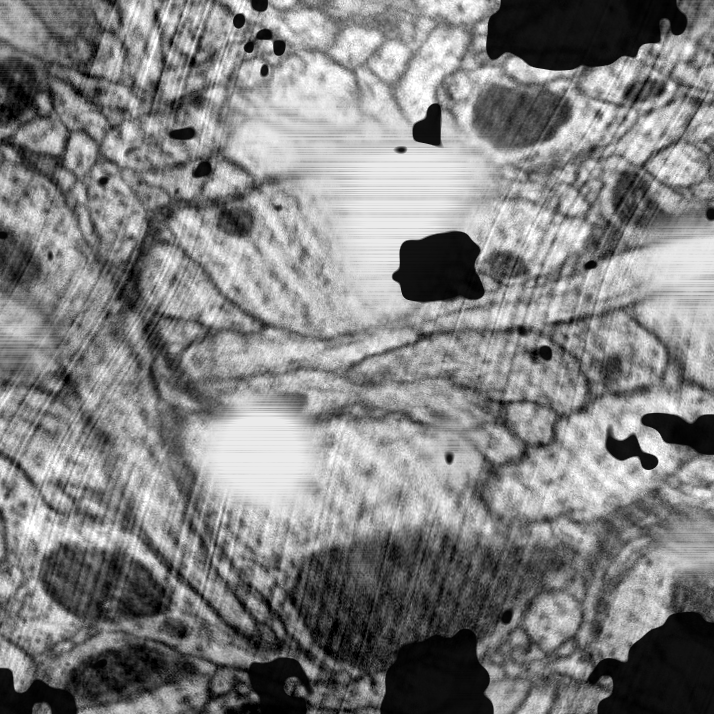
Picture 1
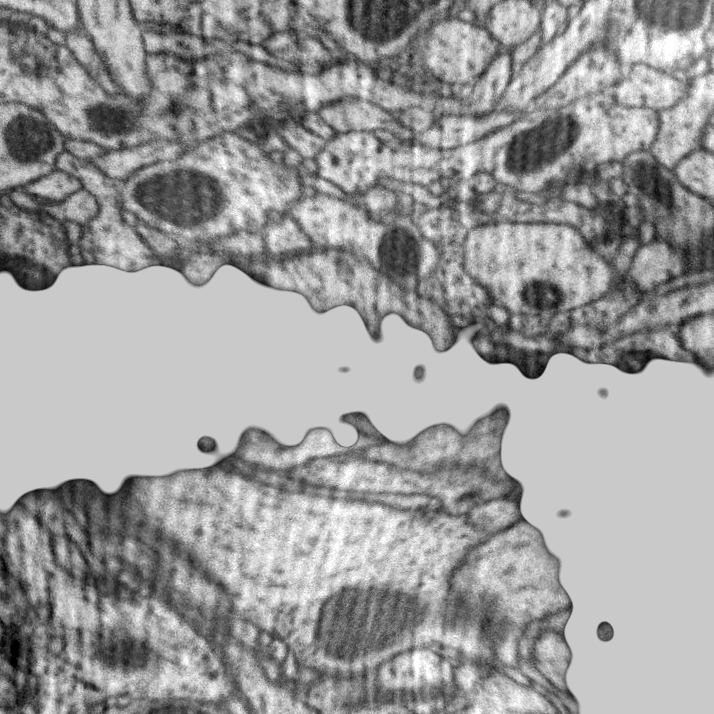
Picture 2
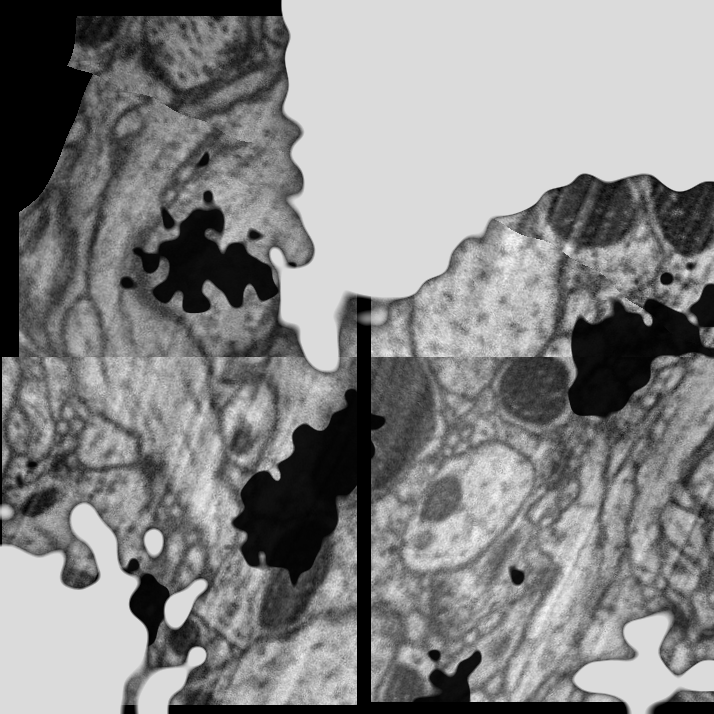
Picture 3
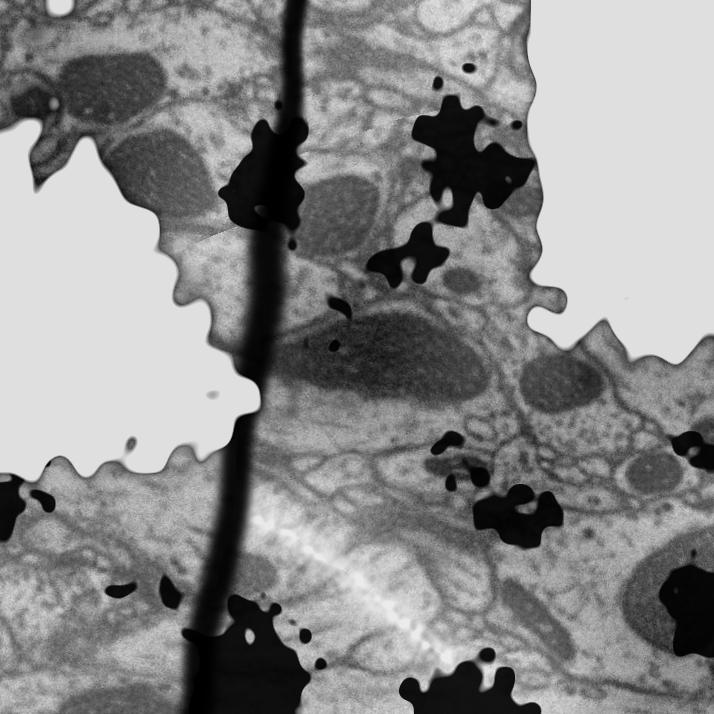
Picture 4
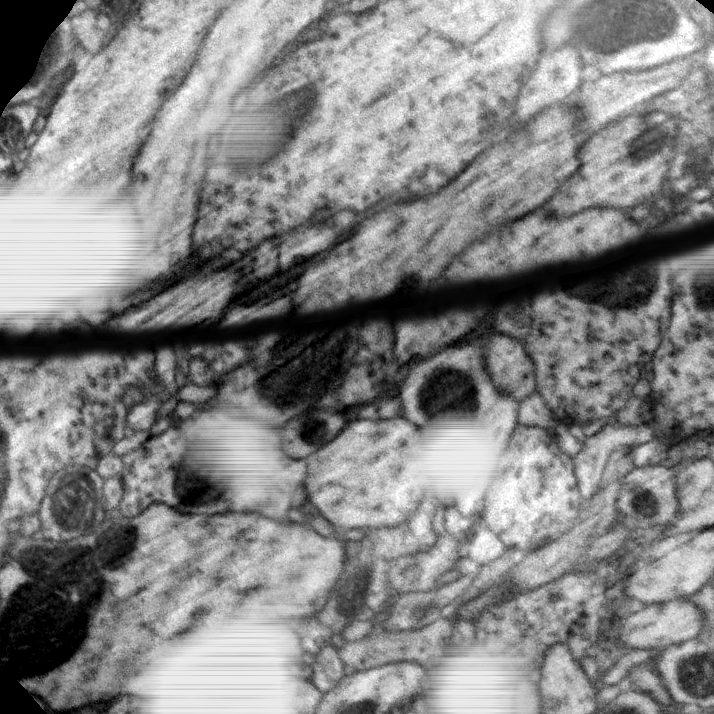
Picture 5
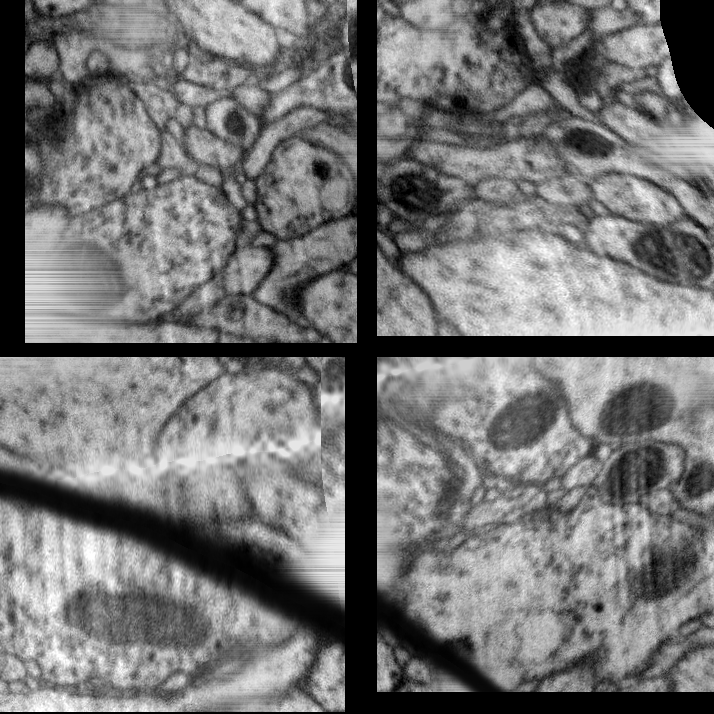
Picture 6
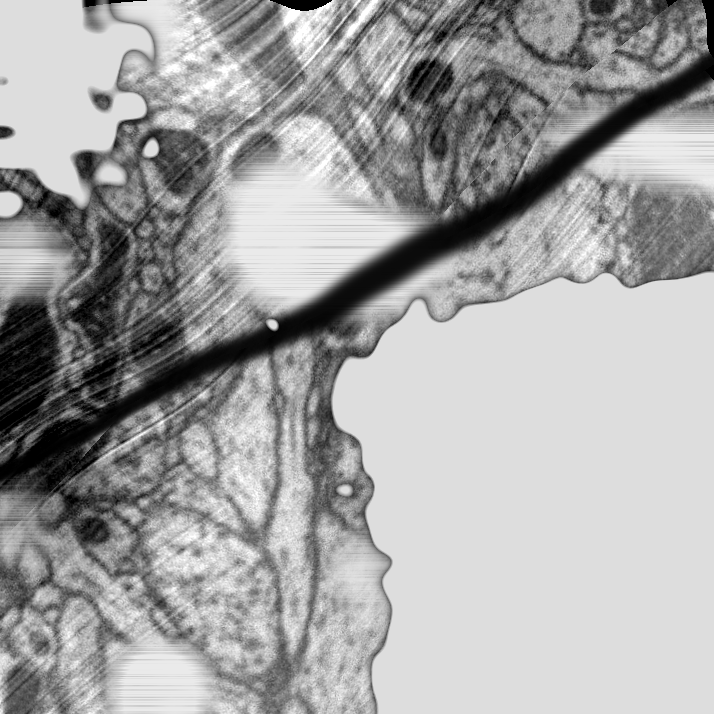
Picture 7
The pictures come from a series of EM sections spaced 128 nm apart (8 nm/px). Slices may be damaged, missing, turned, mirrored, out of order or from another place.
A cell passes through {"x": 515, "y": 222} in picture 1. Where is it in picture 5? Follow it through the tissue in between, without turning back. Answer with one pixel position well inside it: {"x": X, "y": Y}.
{"x": 370, "y": 473}

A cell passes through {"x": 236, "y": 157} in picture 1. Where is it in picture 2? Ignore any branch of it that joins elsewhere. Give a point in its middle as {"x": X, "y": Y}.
{"x": 396, "y": 247}

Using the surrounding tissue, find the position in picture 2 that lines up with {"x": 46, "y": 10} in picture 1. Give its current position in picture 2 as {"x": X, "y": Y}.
{"x": 31, "y": 73}

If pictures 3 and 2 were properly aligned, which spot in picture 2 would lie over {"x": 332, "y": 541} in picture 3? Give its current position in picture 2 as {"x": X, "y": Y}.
{"x": 601, "y": 358}

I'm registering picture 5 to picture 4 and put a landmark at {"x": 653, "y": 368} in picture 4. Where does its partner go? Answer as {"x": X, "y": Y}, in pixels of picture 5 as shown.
{"x": 161, "y": 564}

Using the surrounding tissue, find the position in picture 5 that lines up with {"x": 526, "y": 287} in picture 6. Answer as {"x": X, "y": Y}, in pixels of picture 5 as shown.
{"x": 289, "y": 574}

